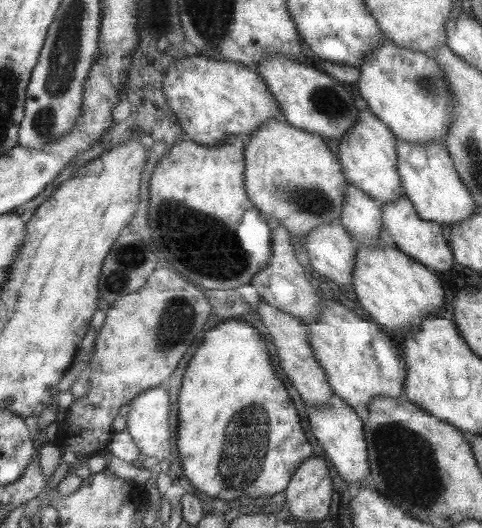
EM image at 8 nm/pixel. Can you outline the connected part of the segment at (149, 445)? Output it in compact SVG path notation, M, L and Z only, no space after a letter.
M163 382L161 385L143 392L133 401L130 401L130 411L128 412L128 431L135 440L135 443L141 448L143 457L156 457L159 461L171 455L171 418L172 399L170 396L169 382Z

